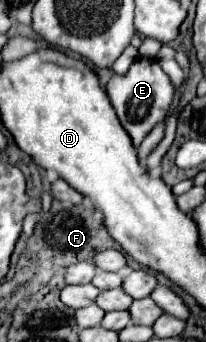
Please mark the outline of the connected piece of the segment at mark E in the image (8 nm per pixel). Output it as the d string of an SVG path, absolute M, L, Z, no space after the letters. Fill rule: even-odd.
M136 58L126 74L112 74L112 78L106 84L106 92L110 96L110 102L116 110L116 116L128 136L132 138L134 146L138 148L140 142L146 138L146 134L164 120L166 110L174 96L174 86L168 78L168 74L160 68L160 64L152 58Z

